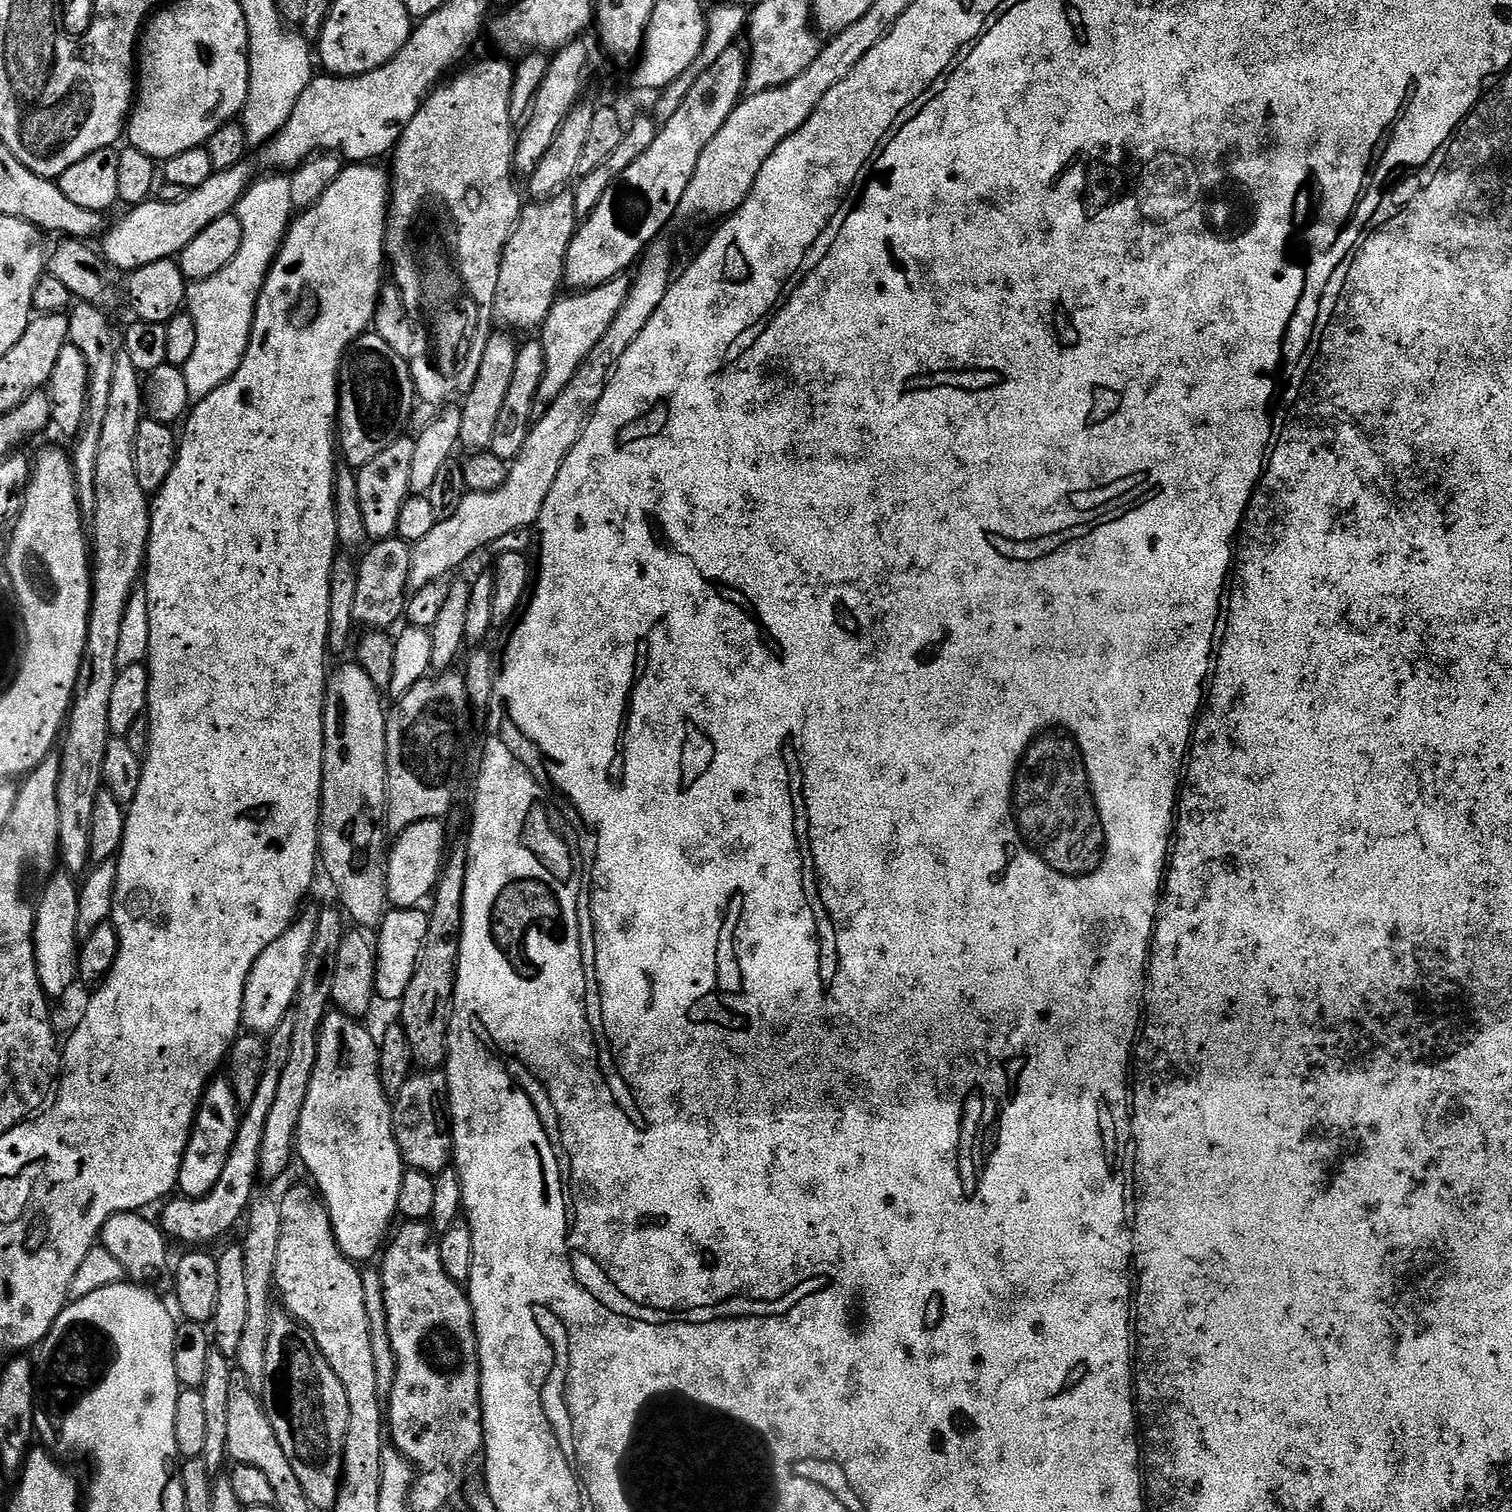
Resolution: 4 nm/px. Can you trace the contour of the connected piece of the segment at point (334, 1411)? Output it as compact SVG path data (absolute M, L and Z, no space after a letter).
M284 1310L277 1311L272 1317L270 1342L266 1342L266 1378L262 1399L274 1426L274 1434L278 1434L278 1442L282 1442L286 1458L290 1458L290 1466L294 1466L294 1474L298 1474L302 1490L306 1490L306 1498L310 1498L318 1510L335 1509L344 1465L346 1430L350 1426L350 1402L346 1402L346 1390L342 1390L338 1374L334 1374L330 1362L326 1362L322 1350L318 1350L318 1342L314 1342L310 1330L302 1327Z

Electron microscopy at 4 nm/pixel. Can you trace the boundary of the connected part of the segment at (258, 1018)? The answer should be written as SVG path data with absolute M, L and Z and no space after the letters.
M310 914L301 915L299 919L293 923L288 931L282 934L282 938L278 938L271 944L267 950L258 958L258 962L252 967L252 973L248 979L247 986L244 988L244 1022L243 1027L252 1034L269 1034L284 1019L289 1019L290 1013L293 1011L296 1003L296 995L300 989L300 983L304 978L304 971L308 969L308 958L312 955L312 946L316 936L316 916Z

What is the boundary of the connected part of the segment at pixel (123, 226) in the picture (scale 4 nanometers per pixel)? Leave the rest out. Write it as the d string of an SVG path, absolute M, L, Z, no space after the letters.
M243 162L221 172L213 171L202 186L185 191L178 201L151 199L125 211L128 213L113 228L111 225L102 237L105 261L113 269L121 268L124 274L131 274L142 266L150 266L150 262L179 257L180 251L190 246L190 242L194 242L210 222L229 215L235 209L254 176L248 164Z

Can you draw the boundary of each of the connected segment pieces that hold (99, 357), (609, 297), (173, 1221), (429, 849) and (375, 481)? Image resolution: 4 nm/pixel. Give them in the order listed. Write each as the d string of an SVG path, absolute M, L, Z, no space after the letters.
M80 302L67 313L69 341L74 346L78 346L78 350L82 350L82 358L86 358L88 367L88 401L84 411L84 425L80 428L79 434L74 437L73 444L76 445L70 448L72 469L76 479L76 498L80 502L80 511L85 514L90 514L96 508L94 506L94 469L98 462L98 441L102 438L102 422L106 422L106 410L110 410L110 382L114 380L114 362L118 351L118 332L112 329L112 324L104 311L105 309L99 304Z
M627 275L616 276L596 288L585 288L575 294L568 294L572 296L561 295L553 304L538 332L542 350L546 350L546 371L542 374L542 386L538 386L534 413L545 412L554 398L558 398L558 394L562 394L566 386L570 386L574 374L578 374L578 370L586 362L590 350L594 350L594 346L602 342L602 334L610 330L610 322L614 322L618 310L624 305L629 287Z
M279 1066L265 1068L262 1082L258 1082L258 1091L254 1094L254 1102L248 1104L241 1115L240 1129L230 1152L230 1158L226 1160L226 1170L222 1170L222 1178L218 1180L218 1186L214 1186L210 1194L197 1200L172 1198L163 1205L164 1213L158 1216L158 1223L169 1241L181 1240L182 1243L188 1244L184 1246L208 1246L211 1240L226 1235L239 1220L241 1223L245 1219L257 1195L256 1180L258 1181L260 1176L262 1138L266 1135L266 1118L270 1118L274 1098L278 1095L278 1078L282 1078L282 1070Z
M436 818L414 822L414 826L393 839L396 840L393 844L391 841L390 851L386 856L386 886L388 903L392 908L414 908L423 905L435 893L446 853L450 848L448 832L440 824L443 823Z
M411 435L400 437L390 450L382 450L378 458L366 462L356 473L358 478L358 502L362 506L362 519L366 522L369 541L387 540L396 536L398 514L411 493L410 468L413 465L416 441Z

